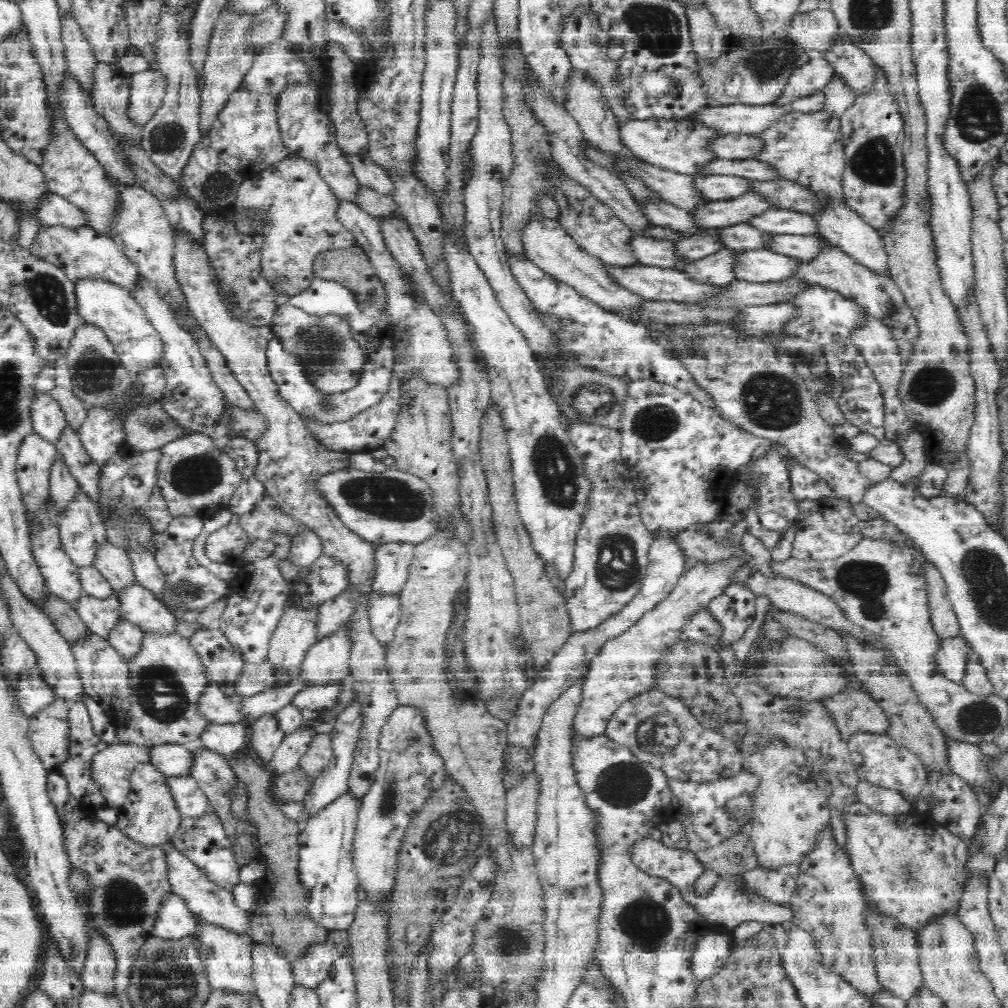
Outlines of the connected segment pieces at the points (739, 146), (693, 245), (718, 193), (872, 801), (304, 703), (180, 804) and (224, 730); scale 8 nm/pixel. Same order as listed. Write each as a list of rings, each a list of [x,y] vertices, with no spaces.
[[[728,134],[712,146],[718,159],[754,159],[764,152],[766,139],[761,135]]]
[[[712,226],[690,238],[677,240],[679,254],[692,260],[701,259],[724,248],[723,232],[730,226]]]
[[[704,174],[695,176],[694,181],[700,192],[710,201],[739,198],[752,193],[756,188],[754,180],[734,174]]]
[[[860,781],[857,797],[860,803],[875,813],[891,815],[910,813],[912,802],[907,801],[899,792],[894,790],[878,788]]]
[[[338,684],[306,685],[293,695],[290,705],[298,708],[305,720],[316,718],[335,703],[340,690]]]
[[[188,774],[186,776],[164,776],[174,805],[182,817],[196,817],[211,808],[206,795],[198,783]]]
[[[208,722],[208,724],[206,724],[206,728],[200,732],[199,744],[215,750],[222,755],[238,755],[246,745],[246,730],[248,726],[249,724],[244,722],[238,722],[234,724],[216,724]]]

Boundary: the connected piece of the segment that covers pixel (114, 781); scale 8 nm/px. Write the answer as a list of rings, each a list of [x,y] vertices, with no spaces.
[[[112,743],[92,756],[89,776],[104,797],[104,804],[119,809],[131,791],[130,776],[137,763],[148,763],[149,749],[133,744]]]

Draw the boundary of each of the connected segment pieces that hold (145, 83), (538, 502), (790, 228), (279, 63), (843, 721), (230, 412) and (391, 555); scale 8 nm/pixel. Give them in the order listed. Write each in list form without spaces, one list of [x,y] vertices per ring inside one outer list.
[[[160,71],[137,72],[131,75],[126,115],[132,124],[142,128],[155,114],[164,98],[166,79]]]
[[[445,239],[447,261],[452,272],[452,295],[465,313],[472,330],[475,346],[481,356],[482,364],[491,380],[491,398],[501,406],[502,416],[508,429],[508,444],[510,447],[515,498],[518,510],[530,533],[533,547],[543,558],[553,562],[561,576],[568,576],[573,568],[574,546],[580,522],[586,512],[586,500],[590,494],[590,481],[584,477],[584,465],[581,454],[574,450],[570,443],[565,426],[560,421],[558,405],[552,401],[544,373],[540,372],[538,363],[534,360],[534,351],[528,346],[521,330],[510,320],[506,311],[498,304],[493,289],[489,286],[487,277],[469,253],[467,247],[456,247],[452,241]]]
[[[784,208],[764,212],[748,224],[774,235],[816,235],[819,232],[816,218]]]
[[[280,38],[266,45],[254,57],[240,89],[276,97],[290,80],[308,83],[308,67],[296,53],[292,53],[290,45]]]
[[[842,692],[824,699],[835,716],[844,740],[856,730],[882,734],[892,728],[885,710],[864,692]]]
[[[224,398],[224,406],[220,410],[222,423],[229,428],[227,436],[231,439],[242,437],[246,440],[256,441],[268,431],[271,421],[255,405],[238,406]]]
[[[388,543],[377,548],[377,573],[373,582],[376,595],[400,596],[414,560],[414,546],[414,543]]]

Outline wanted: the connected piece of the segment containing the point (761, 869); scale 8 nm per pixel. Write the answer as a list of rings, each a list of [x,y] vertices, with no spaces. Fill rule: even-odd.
[[[801,861],[782,864],[778,868],[759,865],[745,872],[743,876],[749,888],[769,896],[776,903],[790,904],[800,872]]]

